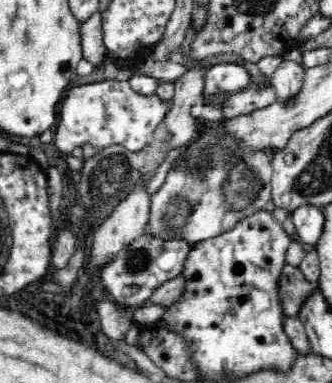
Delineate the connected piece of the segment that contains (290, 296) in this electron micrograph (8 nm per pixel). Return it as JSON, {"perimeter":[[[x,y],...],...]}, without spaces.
{"perimeter":[[[286,264],[281,271],[279,283],[277,283],[277,294],[279,294],[284,315],[296,317],[305,297],[316,286],[305,279],[303,272],[298,267]]]}

